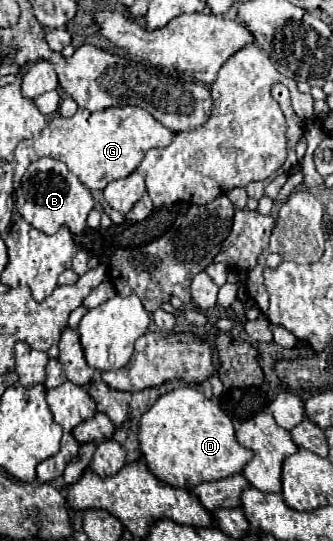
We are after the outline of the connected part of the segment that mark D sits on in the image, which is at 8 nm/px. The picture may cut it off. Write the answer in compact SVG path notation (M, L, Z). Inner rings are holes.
M195 387L173 389L155 401L139 421L139 447L155 477L183 489L241 473L253 457L237 443L231 419Z

